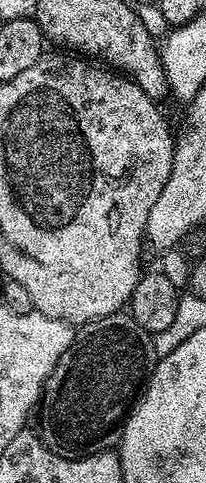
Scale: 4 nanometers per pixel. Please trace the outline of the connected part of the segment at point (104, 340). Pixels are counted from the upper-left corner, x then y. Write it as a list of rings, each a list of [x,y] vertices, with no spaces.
[[[120,311],[103,317],[100,321],[89,321],[82,326],[75,334],[75,340],[71,342],[71,346],[61,355],[61,359],[57,363],[57,367],[53,367],[53,371],[47,377],[47,382],[43,385],[41,400],[37,406],[37,417],[39,413],[39,426],[37,432],[39,437],[48,447],[57,455],[62,457],[93,457],[97,453],[106,453],[114,450],[118,446],[119,440],[123,437],[123,425],[127,422],[127,417],[132,409],[135,408],[145,386],[147,380],[151,377],[151,372],[155,369],[155,339],[152,334],[145,331],[145,327],[141,327],[126,312]]]

